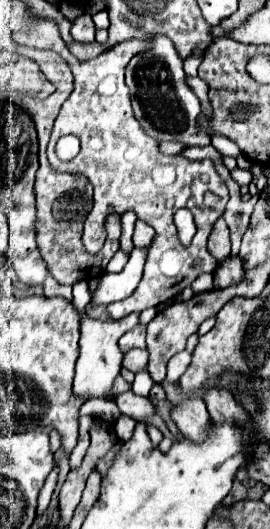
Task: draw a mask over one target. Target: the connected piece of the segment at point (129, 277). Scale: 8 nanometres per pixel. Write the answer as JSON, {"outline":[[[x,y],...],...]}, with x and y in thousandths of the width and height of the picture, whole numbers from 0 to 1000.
{"outline":[[[496,469],[481,480],[474,499],[459,503],[452,514],[437,518],[378,518],[363,552],[348,560],[348,575],[415,575],[415,571],[444,571],[459,563],[474,563],[526,522],[526,507],[533,507],[533,491],[541,491],[541,473],[533,469]]]}

